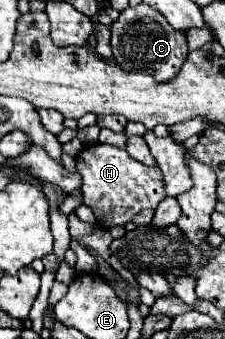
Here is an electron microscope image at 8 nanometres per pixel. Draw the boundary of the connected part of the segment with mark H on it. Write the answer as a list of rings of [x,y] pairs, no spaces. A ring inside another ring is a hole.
[[[87,144],[87,148],[79,152],[75,168],[83,178],[83,204],[93,210],[97,224],[103,230],[125,226],[127,222],[137,226],[151,224],[159,202],[167,196],[161,170],[157,166],[145,166],[133,160],[123,148],[117,146]]]

